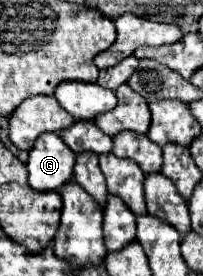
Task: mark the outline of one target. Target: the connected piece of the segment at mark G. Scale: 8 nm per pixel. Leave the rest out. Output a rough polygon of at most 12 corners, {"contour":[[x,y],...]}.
{"contour":[[57,134],[29,152],[29,184],[53,192],[73,180],[75,154]]}

